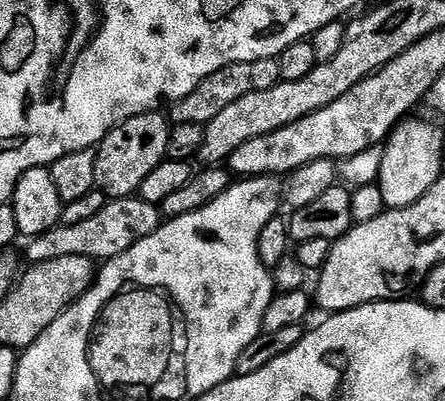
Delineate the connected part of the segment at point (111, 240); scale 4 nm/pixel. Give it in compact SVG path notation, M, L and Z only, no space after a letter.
M141 197L110 199L96 217L88 217L88 221L80 221L80 225L62 223L50 228L48 233L38 235L29 240L26 247L26 263L33 265L52 261L56 257L88 257L95 261L105 261L120 257L136 241L144 241L160 225L159 204L149 203Z

